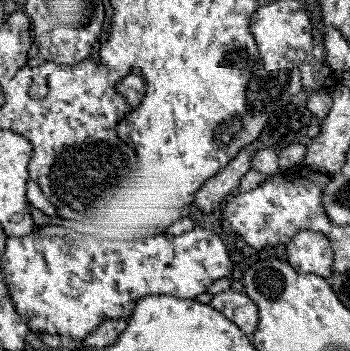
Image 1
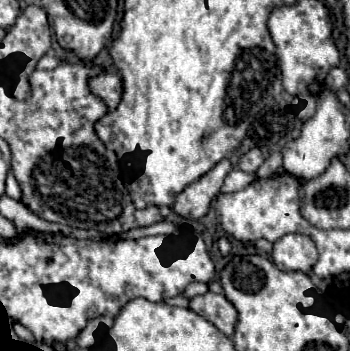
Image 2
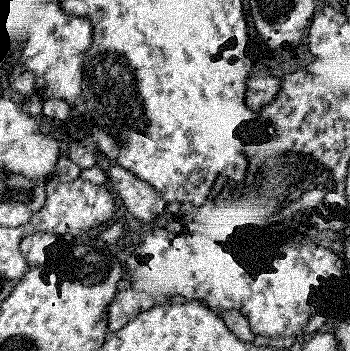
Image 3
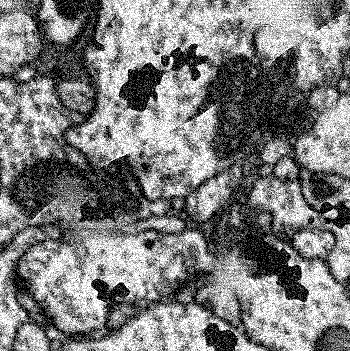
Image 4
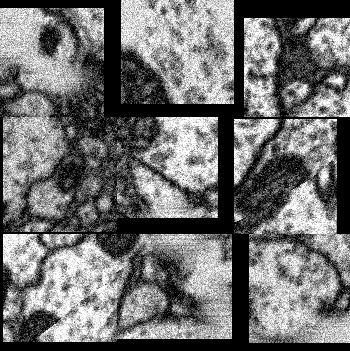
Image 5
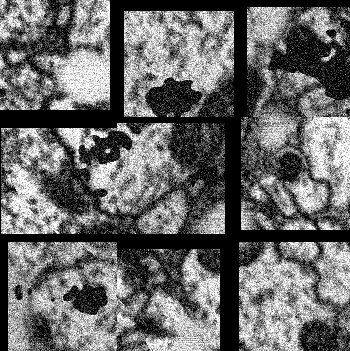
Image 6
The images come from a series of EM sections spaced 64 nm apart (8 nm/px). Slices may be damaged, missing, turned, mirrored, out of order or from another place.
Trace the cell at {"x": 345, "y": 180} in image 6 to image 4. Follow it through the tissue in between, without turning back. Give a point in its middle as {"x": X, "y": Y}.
{"x": 349, "y": 138}

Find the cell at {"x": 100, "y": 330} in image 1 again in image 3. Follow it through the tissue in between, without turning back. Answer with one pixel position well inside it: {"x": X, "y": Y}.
{"x": 237, "y": 323}

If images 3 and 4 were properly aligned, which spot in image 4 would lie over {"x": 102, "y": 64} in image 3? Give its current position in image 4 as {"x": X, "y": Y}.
{"x": 243, "y": 69}

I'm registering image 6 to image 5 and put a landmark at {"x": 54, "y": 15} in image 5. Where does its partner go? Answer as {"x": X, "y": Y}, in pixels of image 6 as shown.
{"x": 297, "y": 11}

